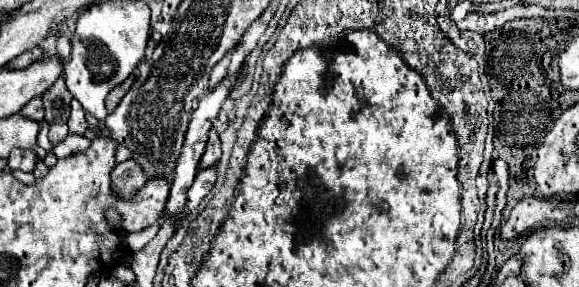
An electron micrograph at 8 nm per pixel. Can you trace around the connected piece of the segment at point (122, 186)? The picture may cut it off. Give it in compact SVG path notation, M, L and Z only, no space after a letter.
M134 159L118 163L110 177L114 191L122 197L132 197L146 183L146 175L142 175L142 169L138 169L138 163Z

